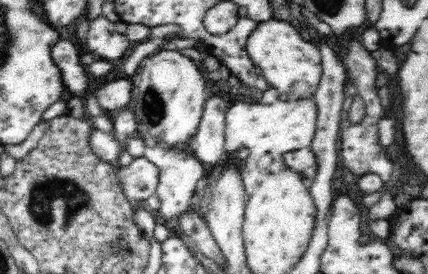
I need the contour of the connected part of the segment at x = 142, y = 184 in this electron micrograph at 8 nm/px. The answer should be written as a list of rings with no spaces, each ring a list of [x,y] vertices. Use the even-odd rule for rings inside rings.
[[[144,155],[131,158],[129,164],[118,168],[116,175],[126,202],[136,209],[156,194],[159,173]]]

